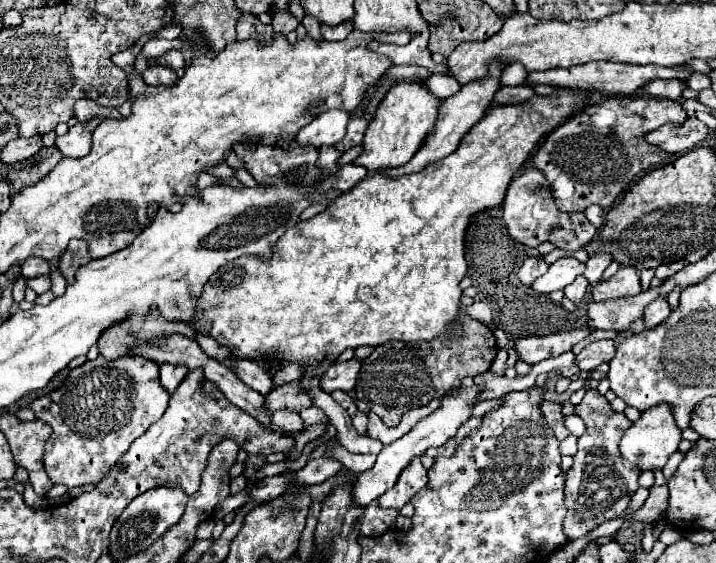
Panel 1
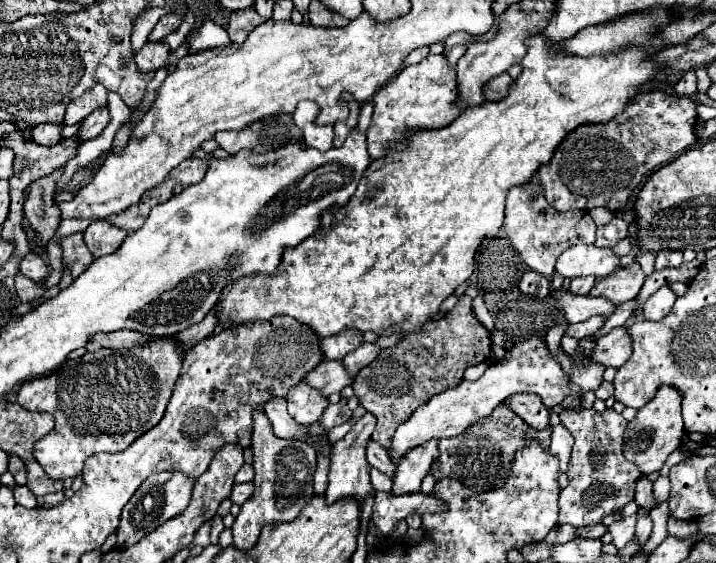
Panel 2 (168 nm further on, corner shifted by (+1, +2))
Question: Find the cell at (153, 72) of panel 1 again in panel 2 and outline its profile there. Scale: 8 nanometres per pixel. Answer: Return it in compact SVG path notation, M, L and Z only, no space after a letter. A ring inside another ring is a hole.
M147 42L141 52L137 52L135 62L141 72L155 72L165 66L169 56L169 46L163 42Z

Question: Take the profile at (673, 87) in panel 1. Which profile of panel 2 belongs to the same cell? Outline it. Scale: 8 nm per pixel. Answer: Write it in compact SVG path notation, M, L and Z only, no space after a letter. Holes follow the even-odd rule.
M689 70L689 72L685 72L685 76L683 76L675 86L673 86L673 90L675 90L677 96L689 96L689 98L691 98L691 96L697 92L695 84L697 84L695 72Z

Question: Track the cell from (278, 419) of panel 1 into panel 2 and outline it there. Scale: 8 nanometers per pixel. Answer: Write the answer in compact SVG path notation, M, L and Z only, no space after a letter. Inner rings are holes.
M297 384L287 394L289 402L289 414L299 424L313 424L319 420L323 410L327 408L327 398L317 394L315 388L309 388L305 384Z

